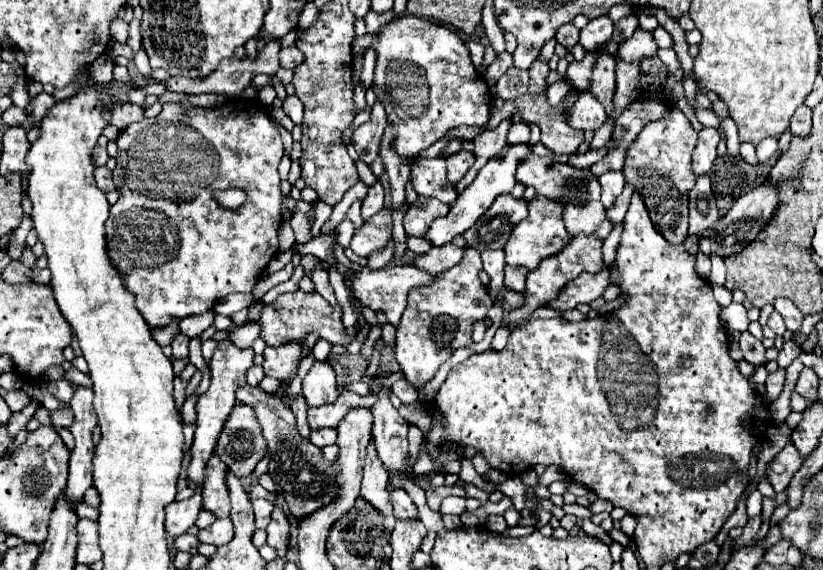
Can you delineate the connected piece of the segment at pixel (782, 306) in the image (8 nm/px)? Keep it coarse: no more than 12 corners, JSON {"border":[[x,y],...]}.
{"border":[[786,299],[774,301],[788,331],[798,331],[804,313]]}

